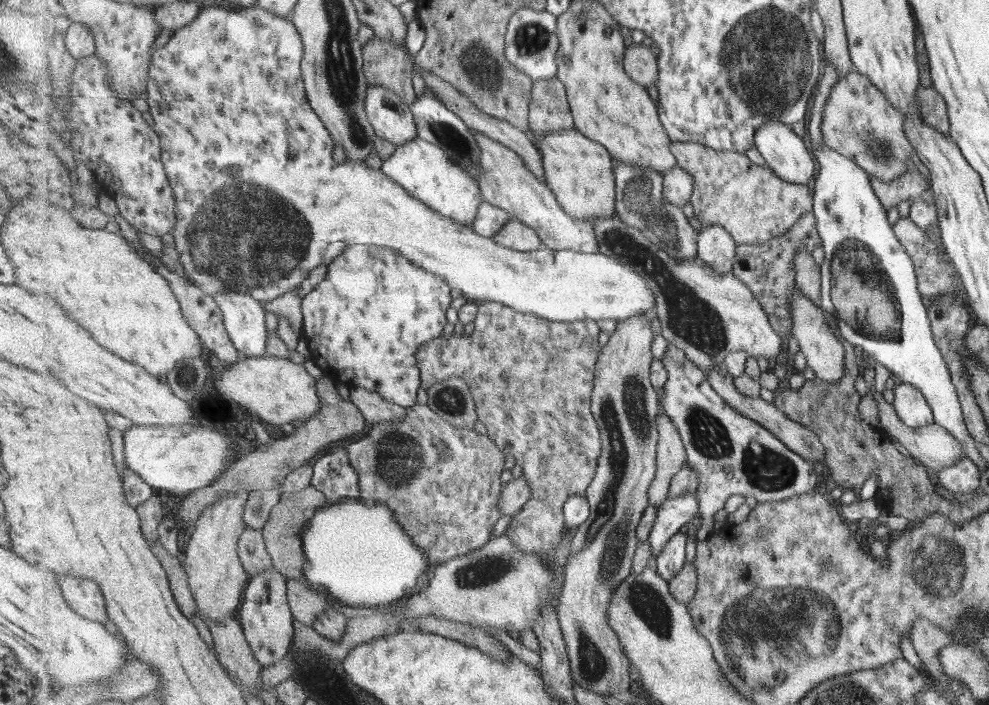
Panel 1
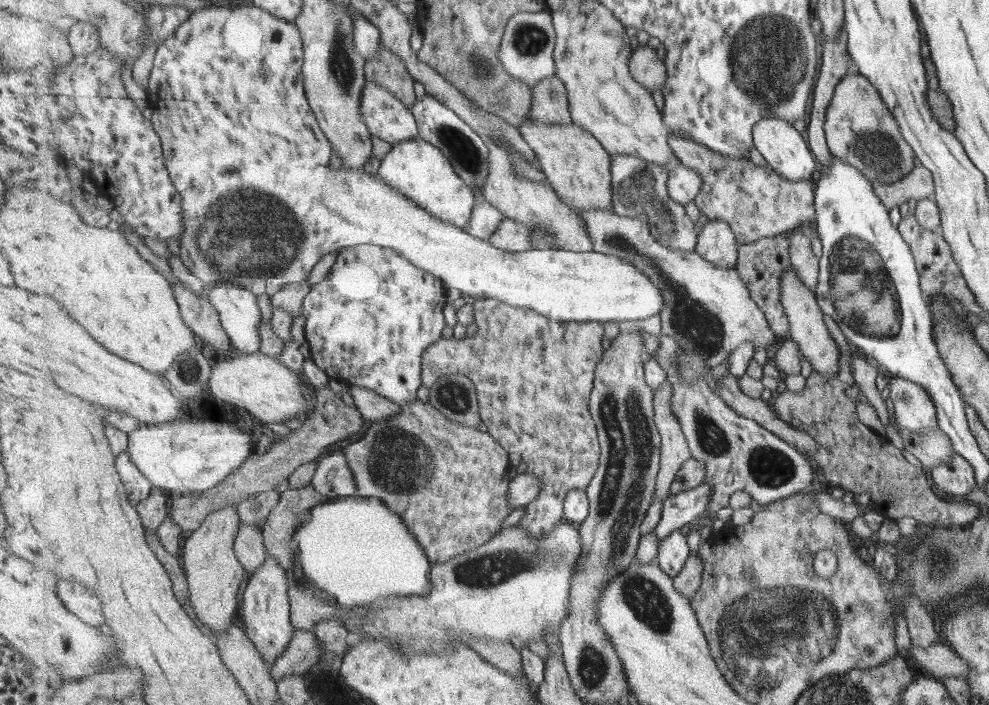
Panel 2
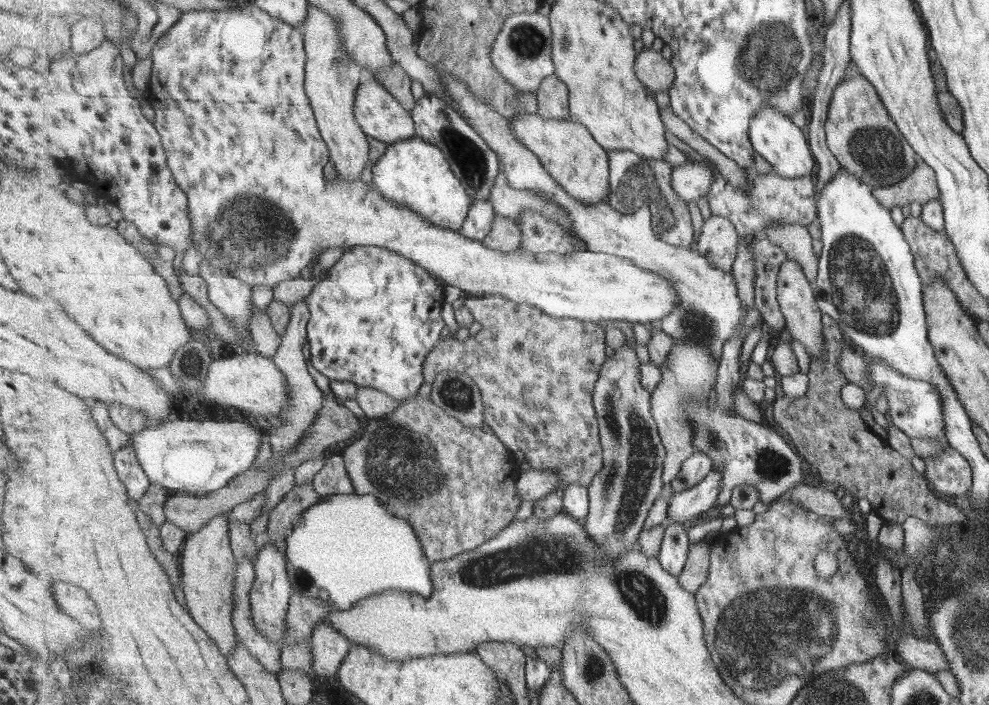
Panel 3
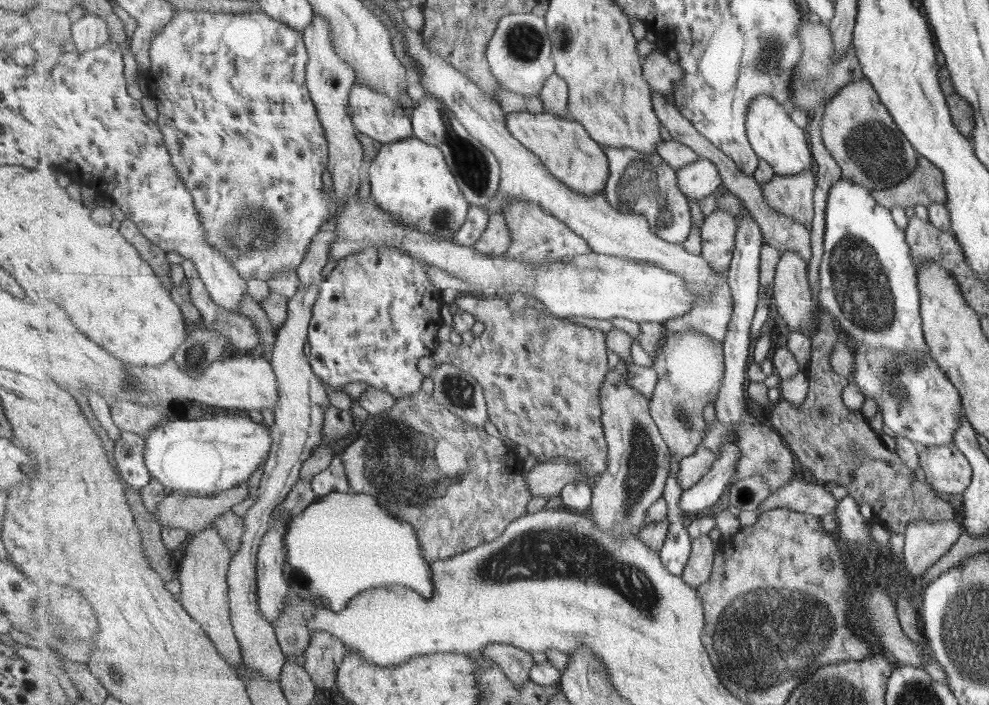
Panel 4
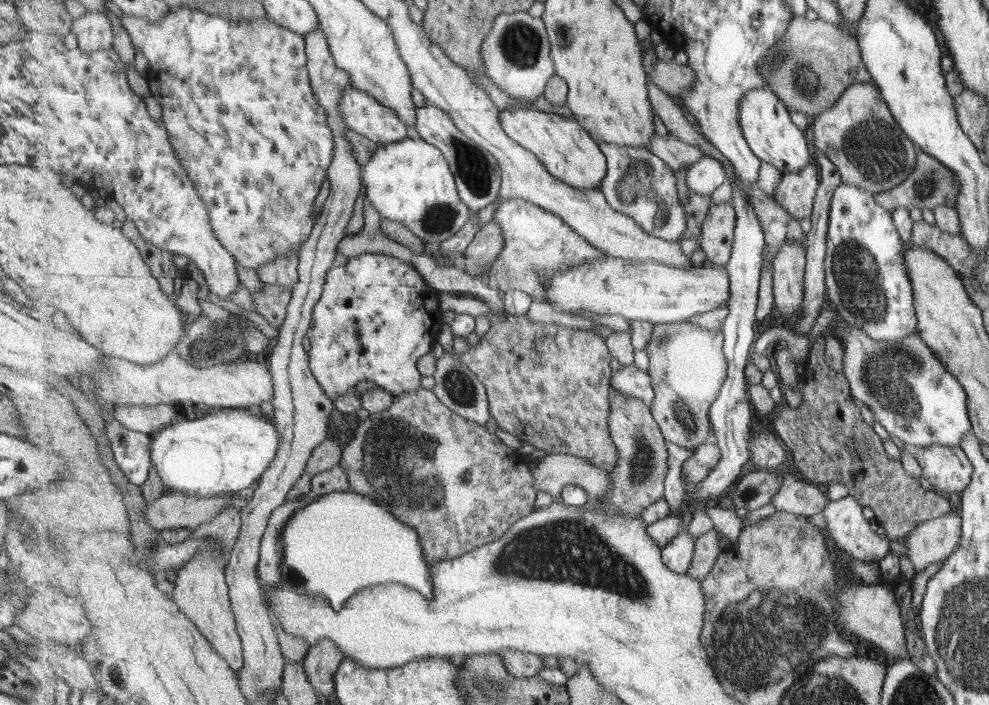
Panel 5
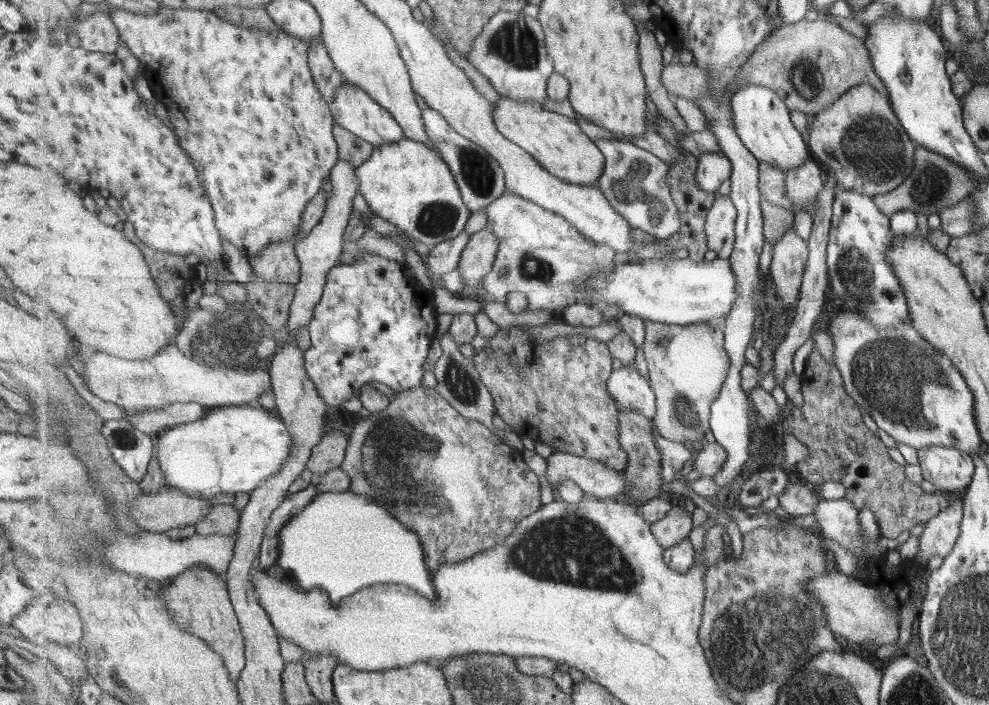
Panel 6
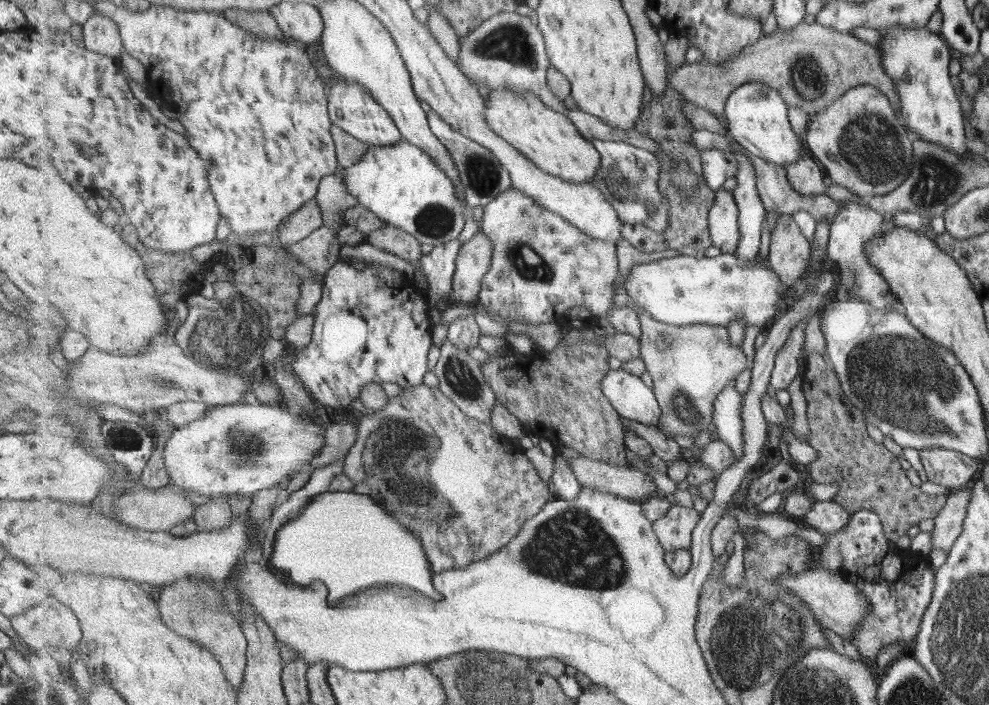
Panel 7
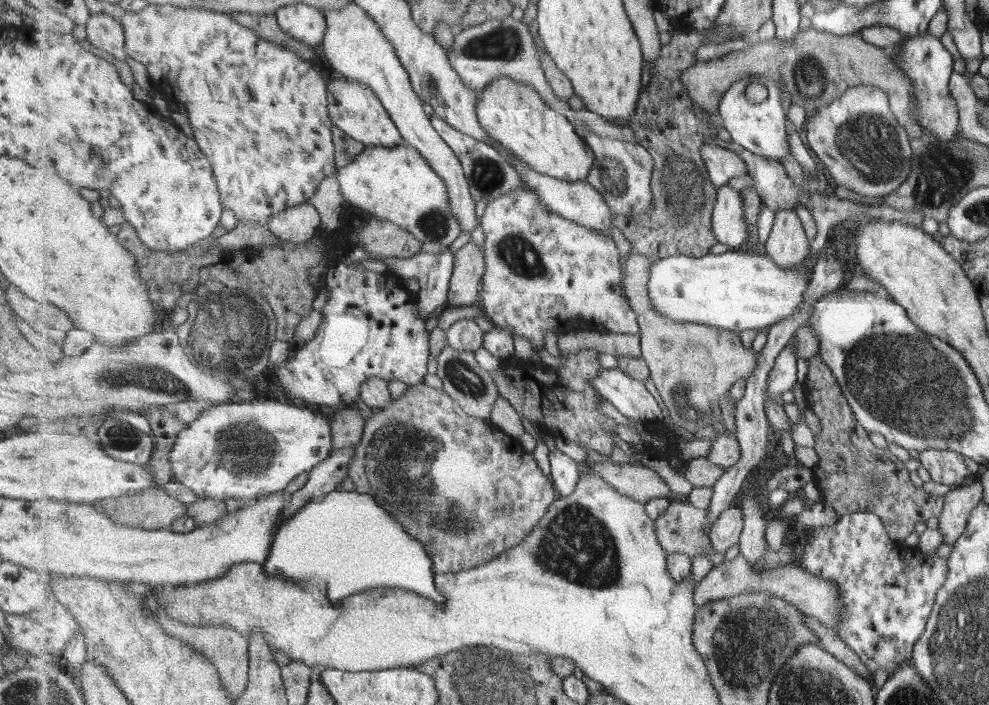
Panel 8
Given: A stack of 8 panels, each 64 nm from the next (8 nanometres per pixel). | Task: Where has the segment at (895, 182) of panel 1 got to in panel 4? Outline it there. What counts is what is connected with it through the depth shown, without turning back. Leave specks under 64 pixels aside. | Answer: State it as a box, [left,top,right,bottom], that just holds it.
[873,156,946,209]

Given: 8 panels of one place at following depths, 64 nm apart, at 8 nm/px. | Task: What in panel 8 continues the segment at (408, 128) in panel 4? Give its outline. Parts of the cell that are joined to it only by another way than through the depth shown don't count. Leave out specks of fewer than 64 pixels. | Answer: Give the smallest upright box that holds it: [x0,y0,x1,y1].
[328,78,407,148]

